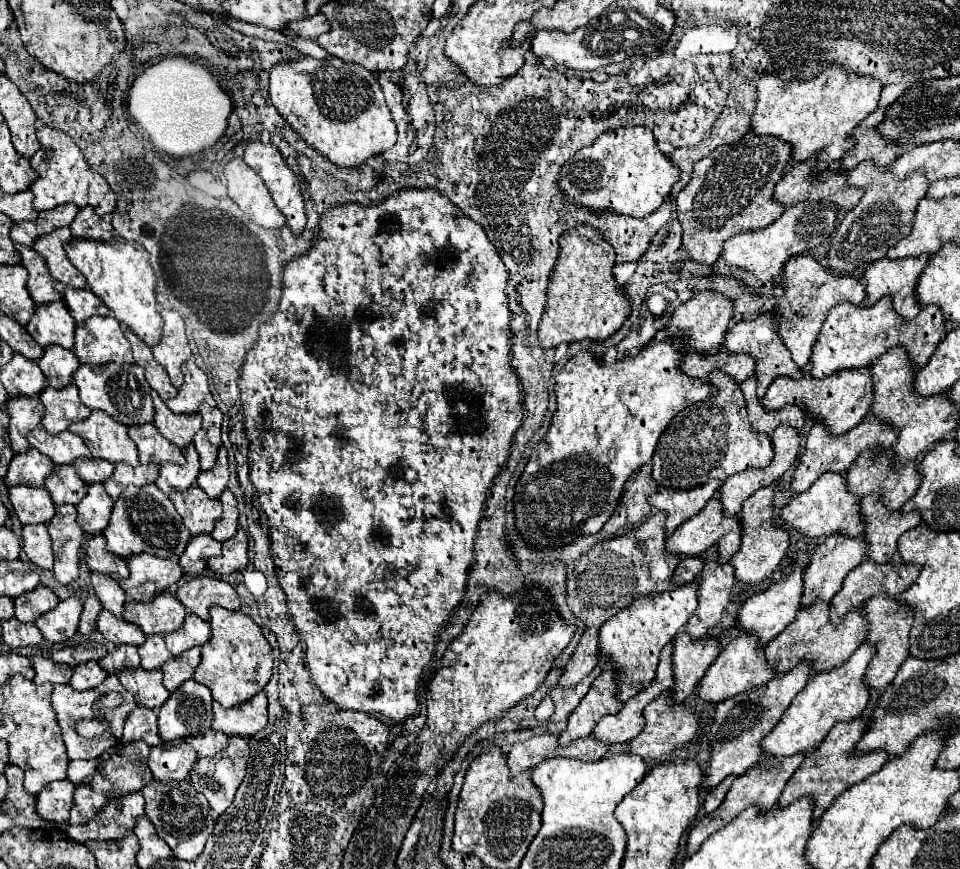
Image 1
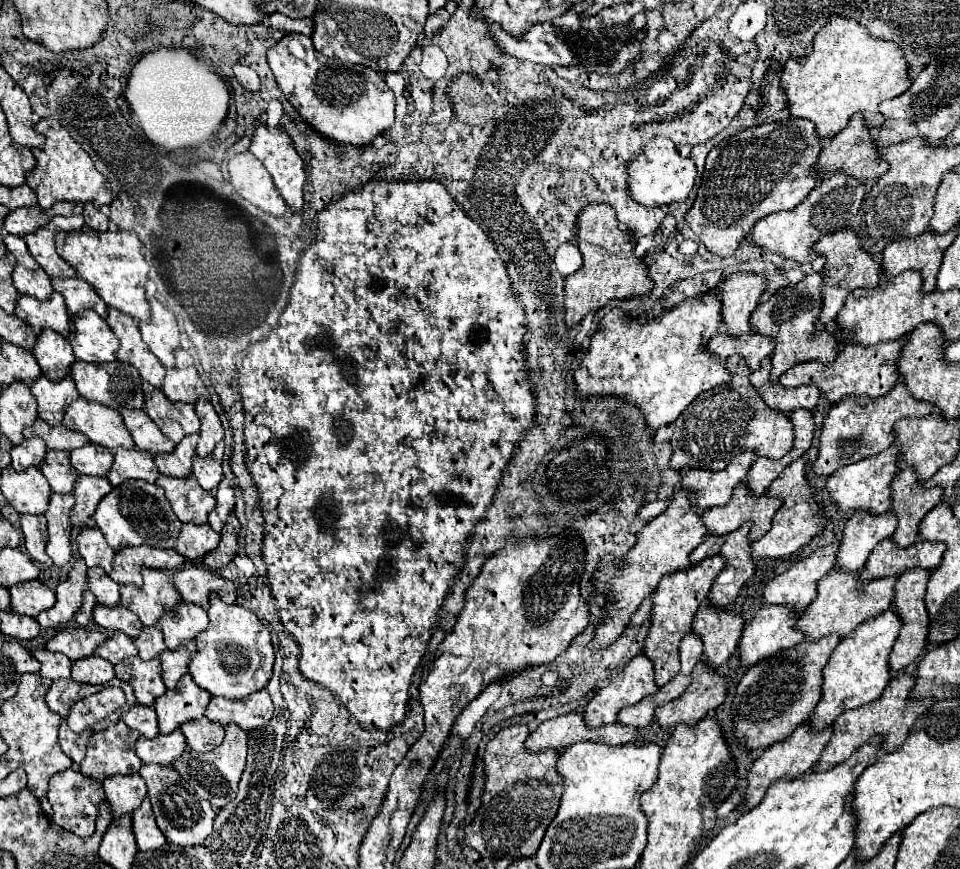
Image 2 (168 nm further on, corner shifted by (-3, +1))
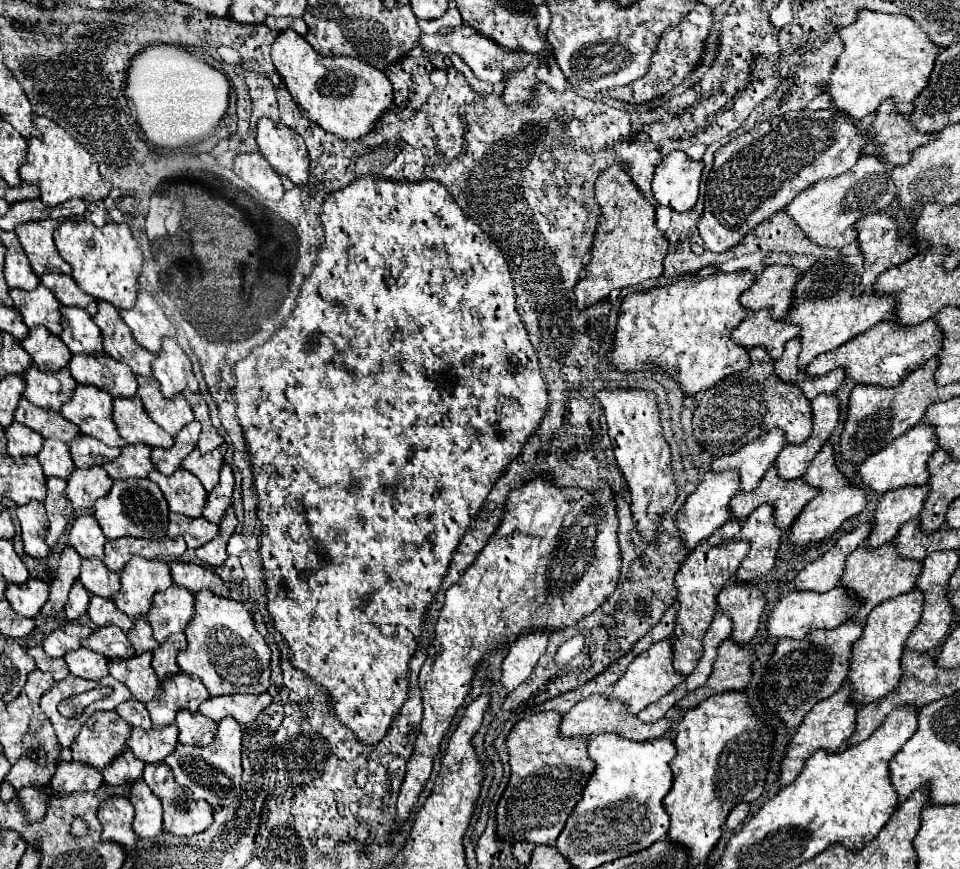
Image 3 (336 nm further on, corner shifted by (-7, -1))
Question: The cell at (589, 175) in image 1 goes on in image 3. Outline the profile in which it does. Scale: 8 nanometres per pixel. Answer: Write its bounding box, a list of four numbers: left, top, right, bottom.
[652,150,702,212]

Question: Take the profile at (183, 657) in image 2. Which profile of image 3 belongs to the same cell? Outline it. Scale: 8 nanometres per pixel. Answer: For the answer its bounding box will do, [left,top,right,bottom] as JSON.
[152,634,188,680]

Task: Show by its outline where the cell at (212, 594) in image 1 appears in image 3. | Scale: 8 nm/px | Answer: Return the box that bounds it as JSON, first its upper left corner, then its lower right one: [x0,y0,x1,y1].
[170,562,230,598]

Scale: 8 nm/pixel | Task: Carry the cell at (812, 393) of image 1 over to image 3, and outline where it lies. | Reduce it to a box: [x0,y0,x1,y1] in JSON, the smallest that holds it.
[804,320,942,388]

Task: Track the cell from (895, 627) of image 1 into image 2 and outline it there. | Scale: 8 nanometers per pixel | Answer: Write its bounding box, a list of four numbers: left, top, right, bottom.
[890,568,932,672]

